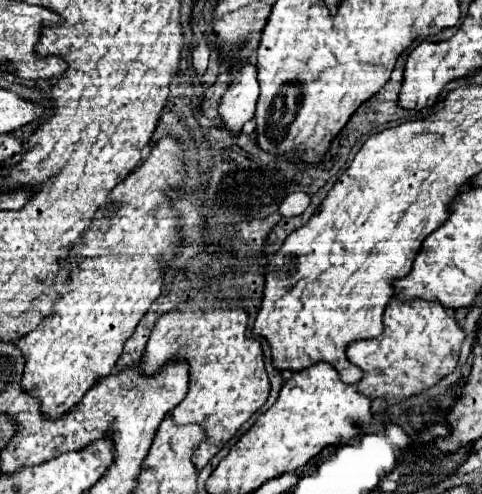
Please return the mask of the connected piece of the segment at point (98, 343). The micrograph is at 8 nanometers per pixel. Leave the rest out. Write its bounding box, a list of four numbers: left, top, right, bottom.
[16,138,186,418]

